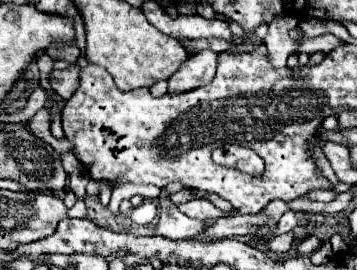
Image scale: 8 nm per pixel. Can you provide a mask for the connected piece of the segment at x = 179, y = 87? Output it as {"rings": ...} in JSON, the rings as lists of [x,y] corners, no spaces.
{"rings":[[[201,50],[187,58],[187,62],[169,78],[167,94],[183,94],[205,86],[213,80],[217,68],[217,54],[213,50]]]}

